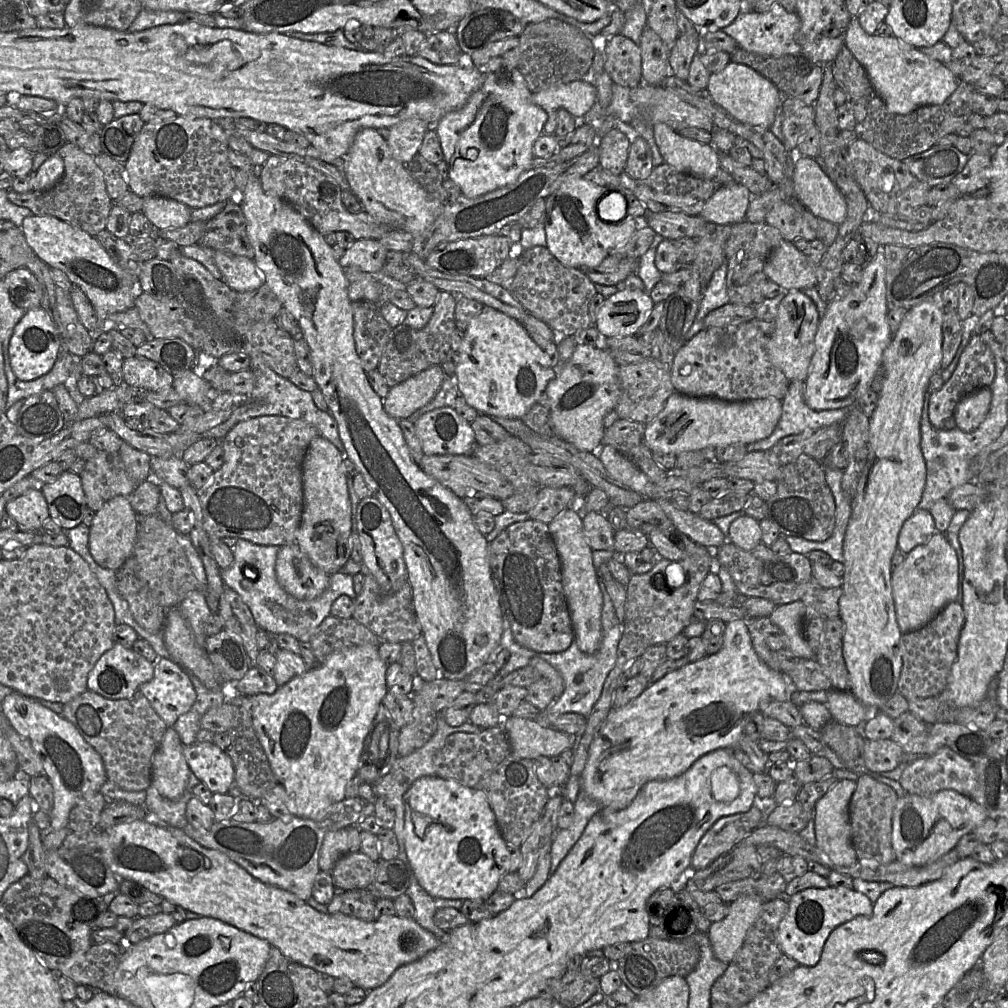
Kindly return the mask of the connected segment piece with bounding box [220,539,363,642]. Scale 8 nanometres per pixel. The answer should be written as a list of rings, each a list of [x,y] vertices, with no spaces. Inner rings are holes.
[[[238,539],[232,548],[234,561],[228,568],[221,569],[220,575],[225,586],[236,591],[249,607],[259,630],[276,635],[286,633],[300,642],[310,642],[314,631],[331,615],[331,606],[340,595],[347,595],[353,600],[356,598],[353,576],[362,571],[363,565],[349,559],[340,571],[330,575],[329,585],[320,596],[313,600],[299,600],[285,592],[277,581],[275,563],[278,550],[277,546]]]

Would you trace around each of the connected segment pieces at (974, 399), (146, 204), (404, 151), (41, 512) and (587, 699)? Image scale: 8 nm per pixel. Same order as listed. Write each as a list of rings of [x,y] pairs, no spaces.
[[[986,387],[961,399],[953,415],[956,428],[964,432],[976,430],[989,412],[991,398],[991,390]]]
[[[165,197],[143,198],[142,213],[156,229],[181,228],[191,222],[191,208]]]
[[[418,118],[404,120],[392,126],[386,141],[393,157],[403,164],[410,161],[418,153],[431,126]]]
[[[29,489],[7,502],[5,511],[18,525],[28,530],[40,530],[43,522],[50,517],[46,499],[39,489]]]
[[[494,579],[494,585],[499,595],[499,605],[503,620],[503,635],[500,644],[501,647],[508,650],[512,654],[518,654],[529,659],[535,656],[542,658],[553,668],[555,668],[563,678],[563,694],[542,713],[551,716],[559,716],[566,713],[577,713],[587,717],[601,697],[606,678],[615,666],[618,644],[623,634],[623,623],[618,620],[612,601],[609,597],[605,597],[605,610],[602,610],[601,613],[602,640],[597,652],[594,654],[586,654],[582,652],[574,639],[570,647],[563,652],[536,653],[526,647],[523,647],[515,640],[505,604],[501,596],[501,588],[496,579]]]

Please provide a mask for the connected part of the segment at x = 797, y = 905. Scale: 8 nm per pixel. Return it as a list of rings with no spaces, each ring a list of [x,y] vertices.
[[[845,887],[807,888],[788,897],[788,909],[779,924],[778,943],[782,953],[796,960],[799,965],[814,967],[821,959],[821,955],[831,933],[840,925],[857,916],[871,916],[873,903],[864,894]]]

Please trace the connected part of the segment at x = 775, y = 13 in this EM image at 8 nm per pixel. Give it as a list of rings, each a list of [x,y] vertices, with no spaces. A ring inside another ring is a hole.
[[[773,4],[767,12],[740,12],[736,19],[722,30],[749,52],[779,57],[802,55],[801,46],[797,42],[800,27],[801,21],[796,12],[788,12],[782,5]]]

